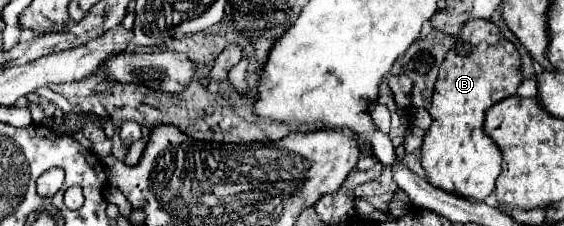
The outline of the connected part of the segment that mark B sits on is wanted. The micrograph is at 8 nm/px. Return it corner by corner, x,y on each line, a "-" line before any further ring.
468,19
460,31
460,41
470,43
472,51
468,57
460,57
450,49
440,65
432,103
428,107
432,125
420,147
420,163
430,185
470,201
484,201
494,191
502,163
496,143
482,131
484,113
494,103
516,93
522,81
520,55
500,29
486,19

